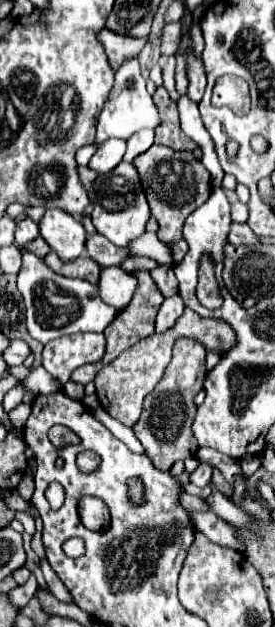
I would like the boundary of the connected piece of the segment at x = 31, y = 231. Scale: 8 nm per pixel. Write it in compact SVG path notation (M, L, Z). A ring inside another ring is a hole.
M30 218L18 222L18 228L16 228L16 244L18 246L26 246L36 236L38 236L38 224L36 222L32 222Z

